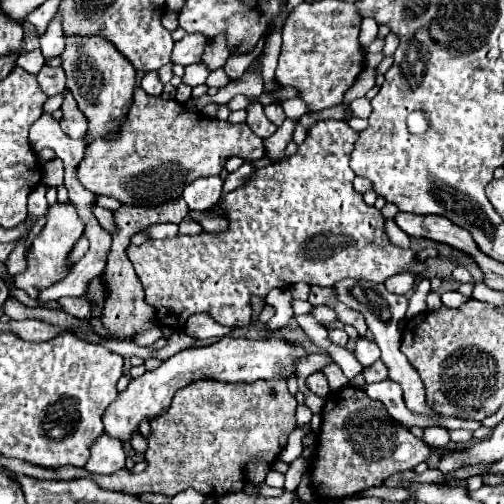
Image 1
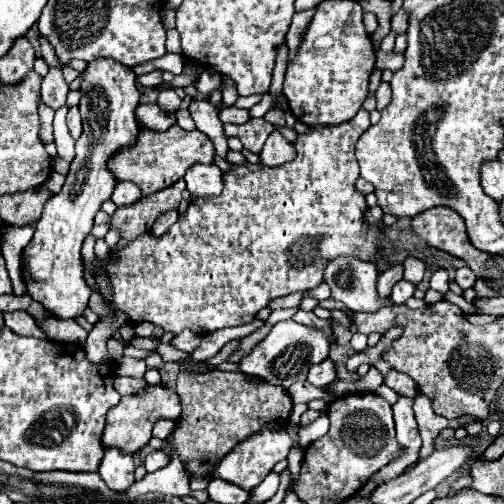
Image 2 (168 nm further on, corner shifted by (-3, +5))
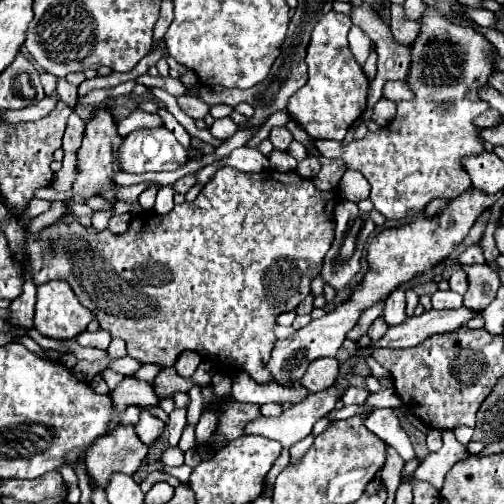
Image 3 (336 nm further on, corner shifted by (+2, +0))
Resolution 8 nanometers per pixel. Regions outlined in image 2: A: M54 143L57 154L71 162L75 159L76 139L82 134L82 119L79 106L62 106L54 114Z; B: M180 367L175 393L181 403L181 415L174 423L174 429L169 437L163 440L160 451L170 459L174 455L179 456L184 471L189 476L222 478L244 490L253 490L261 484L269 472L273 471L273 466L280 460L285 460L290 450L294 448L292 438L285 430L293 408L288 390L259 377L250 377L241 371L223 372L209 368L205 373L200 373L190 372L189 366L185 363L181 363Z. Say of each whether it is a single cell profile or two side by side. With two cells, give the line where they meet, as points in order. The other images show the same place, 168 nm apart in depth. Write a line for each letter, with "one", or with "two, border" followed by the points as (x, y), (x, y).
A: two, border (69, 107), (65, 115), (65, 123), (69, 133), (75, 139)
B: two, border (284, 429), (263, 430), (250, 435), (240, 442), (212, 470), (212, 476)

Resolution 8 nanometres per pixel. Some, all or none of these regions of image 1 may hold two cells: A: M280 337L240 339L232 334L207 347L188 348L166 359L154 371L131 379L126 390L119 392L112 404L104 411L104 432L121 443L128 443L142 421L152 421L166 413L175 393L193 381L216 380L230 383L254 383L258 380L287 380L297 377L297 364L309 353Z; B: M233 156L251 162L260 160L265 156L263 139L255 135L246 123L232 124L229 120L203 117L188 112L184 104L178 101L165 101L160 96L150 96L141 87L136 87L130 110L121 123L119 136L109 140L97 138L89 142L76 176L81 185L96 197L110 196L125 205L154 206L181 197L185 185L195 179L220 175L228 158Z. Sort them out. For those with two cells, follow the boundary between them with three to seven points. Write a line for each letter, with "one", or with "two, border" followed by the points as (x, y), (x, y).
A: one
B: one

